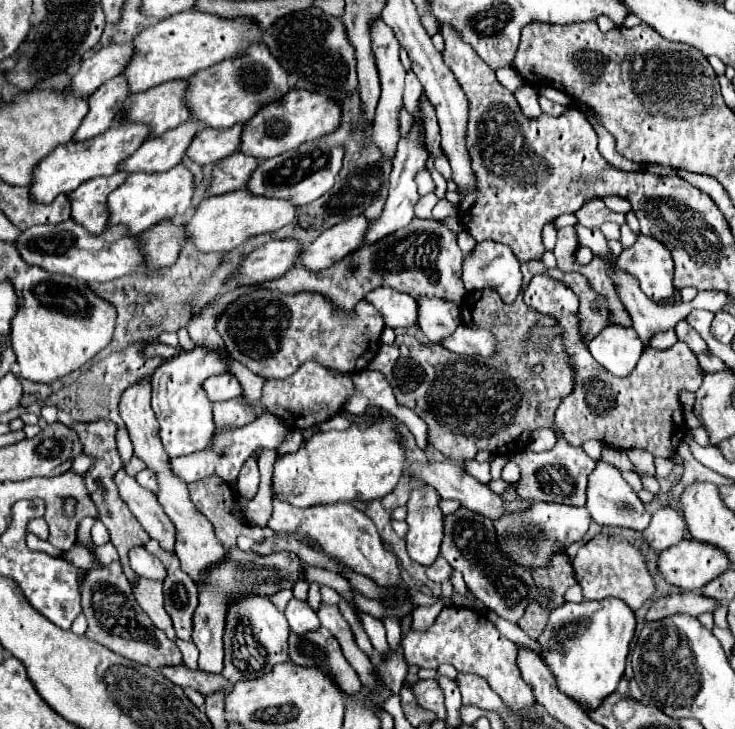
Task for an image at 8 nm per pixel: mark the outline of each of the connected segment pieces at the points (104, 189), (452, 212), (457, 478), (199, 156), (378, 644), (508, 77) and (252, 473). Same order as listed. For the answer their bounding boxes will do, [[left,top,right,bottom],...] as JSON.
[[69,172,129,234],[432,198,458,220],[409,462,531,522],[187,126,243,166],[359,612,389,654],[497,68,523,92],[237,458,259,500]]

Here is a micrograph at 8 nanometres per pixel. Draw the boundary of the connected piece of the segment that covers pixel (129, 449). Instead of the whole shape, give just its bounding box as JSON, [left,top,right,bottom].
[116,428,133,464]

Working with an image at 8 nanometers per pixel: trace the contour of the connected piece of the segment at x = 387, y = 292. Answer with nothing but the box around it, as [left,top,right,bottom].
[365,288,419,328]

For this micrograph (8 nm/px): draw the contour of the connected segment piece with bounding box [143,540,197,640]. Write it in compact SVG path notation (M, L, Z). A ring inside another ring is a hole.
M149 540L143 548L149 554L157 556L163 562L163 566L167 568L167 578L163 582L165 610L173 620L177 638L191 640L191 618L197 608L197 586L181 570L177 556L161 550L155 540Z

